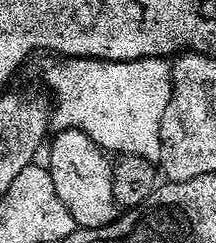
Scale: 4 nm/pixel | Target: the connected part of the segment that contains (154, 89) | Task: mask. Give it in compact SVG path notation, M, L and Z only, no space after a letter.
M92 57L51 59L43 69L43 77L55 96L49 121L56 130L79 129L104 151L158 162L161 115L165 115L171 94L171 74L165 71L164 58L142 57L132 61L102 61Z

